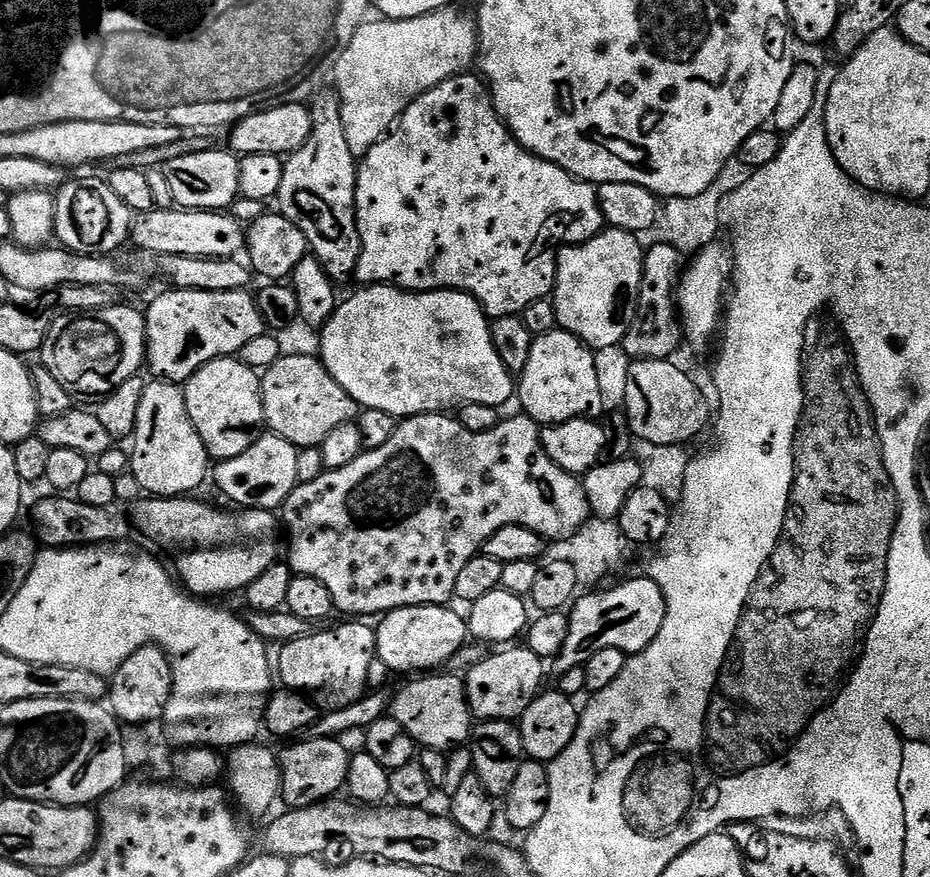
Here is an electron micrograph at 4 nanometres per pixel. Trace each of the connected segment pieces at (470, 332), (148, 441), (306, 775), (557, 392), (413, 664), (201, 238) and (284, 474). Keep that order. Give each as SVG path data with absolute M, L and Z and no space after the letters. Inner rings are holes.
M369 284L357 287L357 292L349 300L341 299L337 303L330 322L319 333L320 352L319 359L323 360L326 370L354 398L361 409L373 408L374 410L386 410L386 414L397 418L410 416L427 416L440 414L445 410L455 409L466 404L481 404L482 406L494 406L500 408L508 399L514 396L514 377L511 372L502 366L502 358L498 358L498 350L494 350L492 341L492 326L489 317L484 315L484 309L469 292L457 292L455 290L441 290L438 292L406 292L403 288L394 288L391 284Z
M153 379L145 383L142 406L138 406L138 422L131 437L130 471L149 497L187 497L210 472L210 457L184 401L179 383Z
M304 738L292 742L288 749L279 753L281 770L280 795L289 809L314 806L329 798L345 787L348 782L348 761L350 752L344 749L340 738ZM308 739L308 740L304 740ZM304 740L304 741L303 741ZM300 743L301 744L296 744Z
M563 330L535 337L530 362L526 362L526 370L518 378L518 400L520 396L523 415L541 426L599 417L599 412L605 411L604 392L600 389L600 372L592 356L595 356L593 349Z
M423 604L409 608L396 608L387 613L375 625L376 656L386 666L390 666L393 674L428 674L439 666L447 665L448 659L463 648L468 635L468 621L452 609L442 604Z
M157 209L133 217L129 241L157 256L237 257L246 246L245 227L223 211ZM240 251L240 253L238 253Z
M262 434L254 442L254 446L250 446L250 450L246 450L242 454L238 454L238 458L219 461L215 465L214 476L215 472L216 484L220 487L221 494L226 499L233 500L236 503L233 505L239 506L241 509L261 508L267 512L280 510L283 509L286 498L290 498L292 491L300 483L298 478L298 450L290 442L286 442L286 438Z

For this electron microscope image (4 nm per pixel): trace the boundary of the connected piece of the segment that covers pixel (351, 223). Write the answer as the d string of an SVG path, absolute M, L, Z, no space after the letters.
M335 91L317 94L312 104L312 129L304 145L294 152L282 164L278 212L303 232L310 255L318 260L322 270L326 270L333 284L343 286L355 277L358 258L362 254L362 238L356 221L358 160L352 155L350 146L346 146L340 97Z

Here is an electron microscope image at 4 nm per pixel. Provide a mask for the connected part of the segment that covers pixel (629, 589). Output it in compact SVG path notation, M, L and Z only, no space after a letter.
M643 579L624 580L601 592L585 591L571 605L568 632L554 657L557 673L581 667L590 658L594 658L598 650L617 648L626 654L635 654L646 650L646 646L658 638L658 630L662 630L662 622L666 618L666 598L662 598L662 590L653 580Z

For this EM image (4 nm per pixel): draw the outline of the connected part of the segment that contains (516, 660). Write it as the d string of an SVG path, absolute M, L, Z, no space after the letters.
M508 646L493 651L478 666L468 669L464 689L468 695L468 709L477 721L519 721L520 715L534 702L542 691L545 661L538 658L527 646Z

